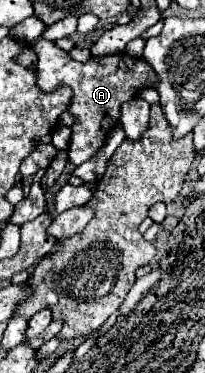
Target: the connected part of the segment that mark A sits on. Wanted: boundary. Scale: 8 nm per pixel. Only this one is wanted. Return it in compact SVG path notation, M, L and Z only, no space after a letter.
M36 39L32 41L32 49L38 55L36 67L36 85L42 91L56 91L60 85L72 89L72 101L68 105L68 113L76 119L68 143L68 161L72 165L82 165L90 157L94 157L104 145L108 133L118 125L122 115L122 105L138 97L138 93L146 87L156 87L158 73L144 61L142 57L132 57L126 51L102 57L90 57L86 63L74 61L66 51L58 49L50 41Z

